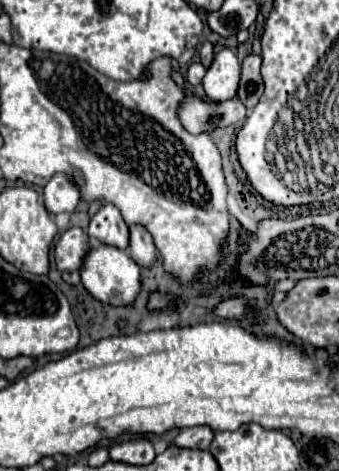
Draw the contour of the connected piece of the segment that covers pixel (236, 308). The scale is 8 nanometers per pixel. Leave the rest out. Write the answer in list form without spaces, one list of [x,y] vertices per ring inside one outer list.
[[[233,299],[233,301],[225,301],[225,303],[219,303],[217,309],[215,309],[215,315],[219,317],[227,317],[227,319],[239,319],[243,317],[247,311],[247,305],[243,299]]]

